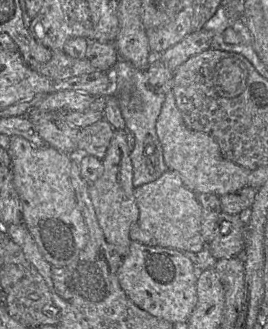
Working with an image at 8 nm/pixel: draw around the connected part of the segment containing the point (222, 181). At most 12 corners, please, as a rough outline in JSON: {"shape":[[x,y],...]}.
{"shape":[[172,91],[155,128],[166,166],[193,193],[220,197],[250,170],[186,126]]}

